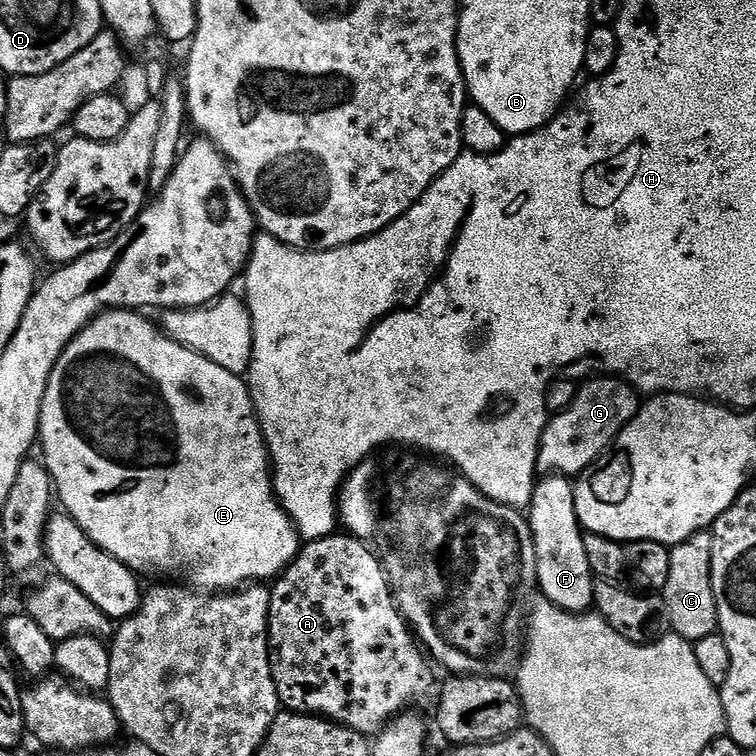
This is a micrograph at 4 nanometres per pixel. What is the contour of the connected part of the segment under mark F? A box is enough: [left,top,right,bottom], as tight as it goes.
[526,474,597,614]

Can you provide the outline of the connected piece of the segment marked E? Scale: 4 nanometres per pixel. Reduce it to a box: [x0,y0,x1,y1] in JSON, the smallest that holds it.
[38,310,302,594]

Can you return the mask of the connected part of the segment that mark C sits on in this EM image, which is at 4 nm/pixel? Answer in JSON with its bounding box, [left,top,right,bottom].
[662,530,720,642]

